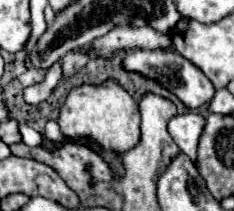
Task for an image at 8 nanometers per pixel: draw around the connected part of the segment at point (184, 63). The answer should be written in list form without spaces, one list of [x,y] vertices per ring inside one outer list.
[[[134,50],[134,52],[128,52],[126,58],[124,58],[124,68],[158,80],[170,92],[174,92],[188,108],[200,108],[200,106],[208,104],[212,100],[212,96],[214,96],[214,86],[204,76],[204,72],[200,68],[196,68],[192,62],[188,62],[186,58],[182,58],[180,54],[174,54],[170,50],[154,50],[154,52]]]

